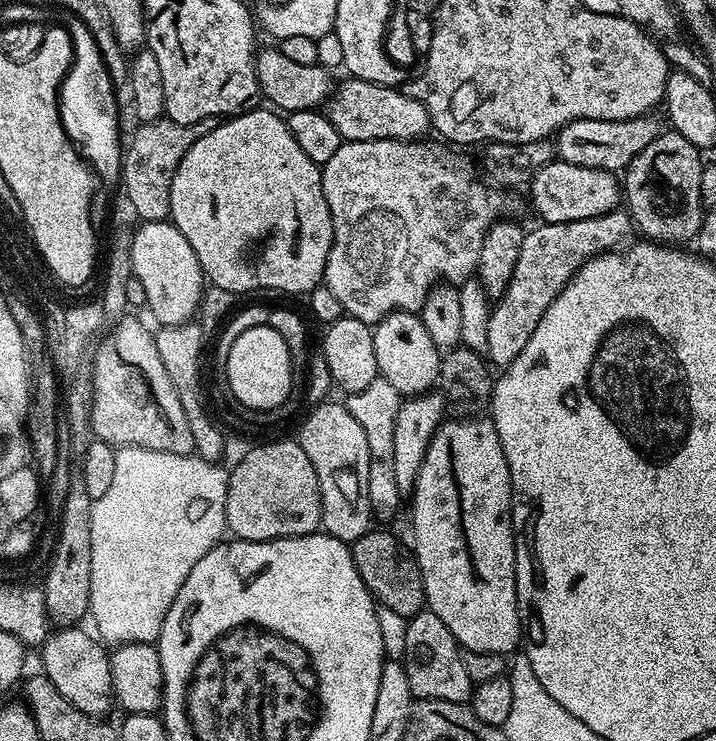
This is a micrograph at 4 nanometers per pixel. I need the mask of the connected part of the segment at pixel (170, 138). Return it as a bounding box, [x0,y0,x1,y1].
[122,116,217,221]

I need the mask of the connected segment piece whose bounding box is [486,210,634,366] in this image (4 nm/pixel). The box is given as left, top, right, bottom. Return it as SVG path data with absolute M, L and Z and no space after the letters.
M624 210L602 214L598 218L582 218L578 222L540 222L537 225L533 232L532 229L525 231L522 254L518 254L518 266L514 266L510 286L506 286L491 309L486 356L493 365L507 366L514 362L514 358L522 354L522 346L530 342L534 326L542 322L542 314L546 314L554 298L558 298L561 290L572 281L572 275L601 252L619 249L625 243L623 240L634 232L632 218Z

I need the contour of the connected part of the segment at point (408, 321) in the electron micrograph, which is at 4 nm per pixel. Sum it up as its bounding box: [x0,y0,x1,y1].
[372,312,441,397]

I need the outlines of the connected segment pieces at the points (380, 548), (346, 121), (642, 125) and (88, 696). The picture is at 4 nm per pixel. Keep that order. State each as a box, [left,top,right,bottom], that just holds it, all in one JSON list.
[[351,528,427,619],[326,78,429,141],[555,114,662,173],[40,626,114,717]]

